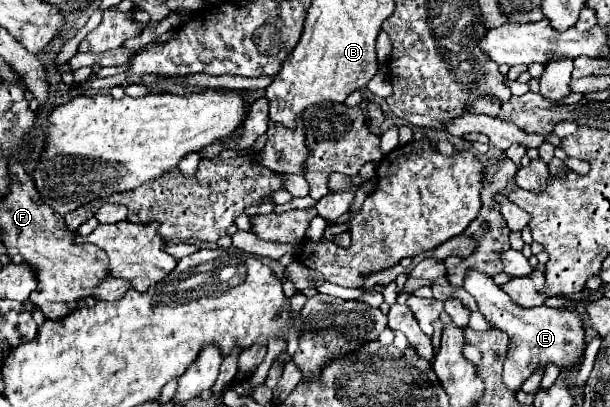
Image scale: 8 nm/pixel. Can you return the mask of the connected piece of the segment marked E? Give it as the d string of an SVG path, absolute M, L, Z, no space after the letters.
M476 269L466 271L462 287L476 299L484 319L492 327L508 333L510 337L510 349L504 361L504 385L510 391L518 391L520 385L530 377L530 373L534 373L534 369L544 367L548 363L556 363L566 369L576 367L576 361L580 359L582 349L586 345L584 327L582 327L582 319L578 317L578 313L570 309L550 309L544 305L524 309L512 303L512 299L492 281L492 277Z

